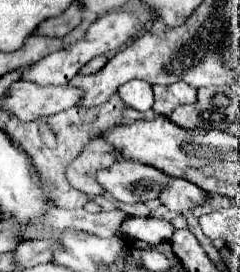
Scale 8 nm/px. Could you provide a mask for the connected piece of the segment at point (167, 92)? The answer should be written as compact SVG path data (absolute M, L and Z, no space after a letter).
M178 81L172 85L154 85L154 97L156 103L152 107L156 117L168 117L178 105L196 103L196 89L192 89L188 83Z

